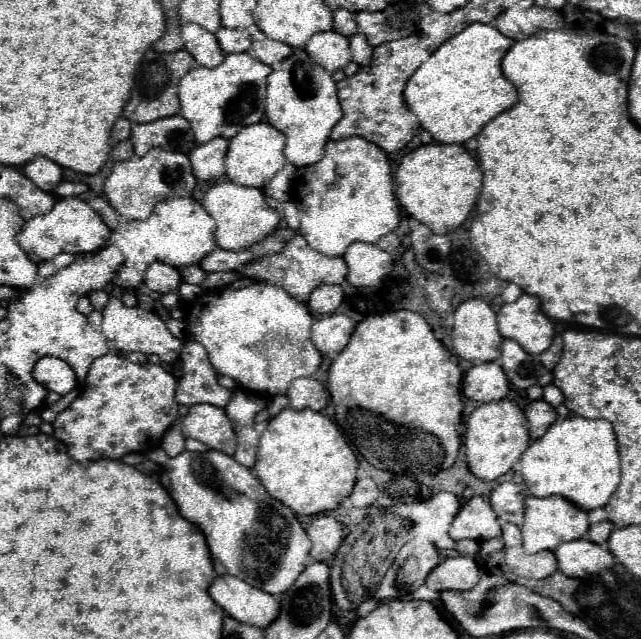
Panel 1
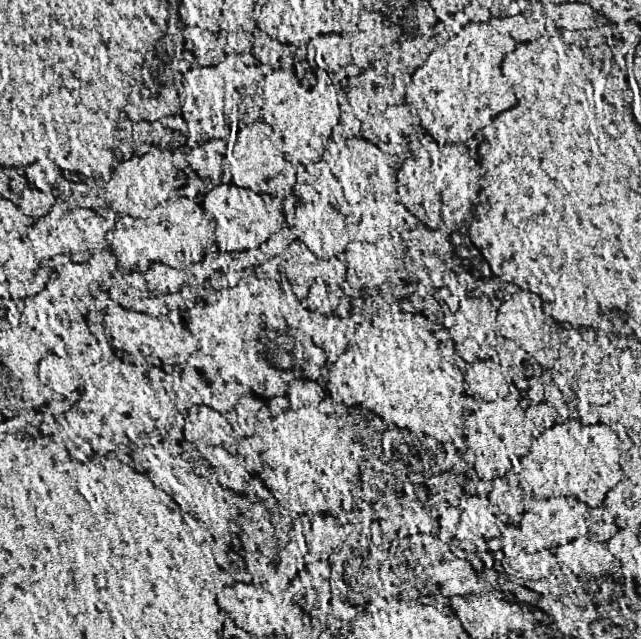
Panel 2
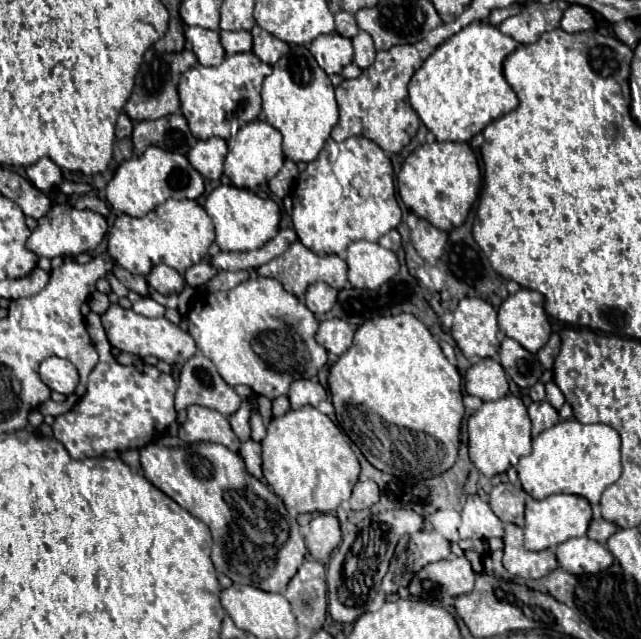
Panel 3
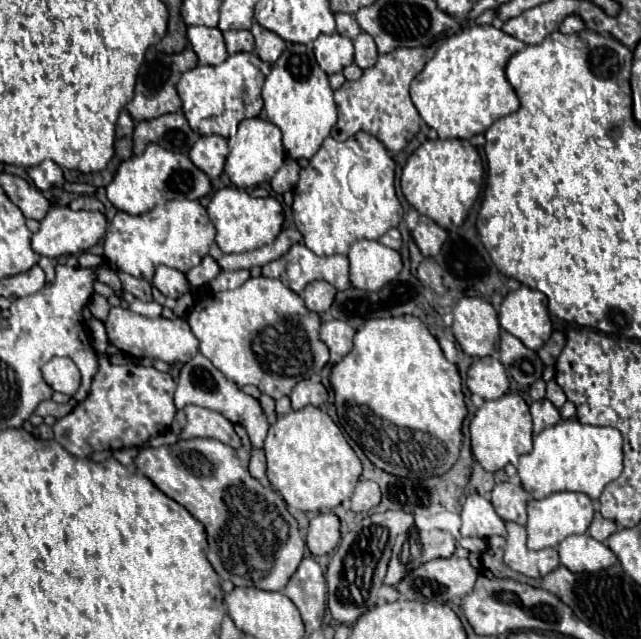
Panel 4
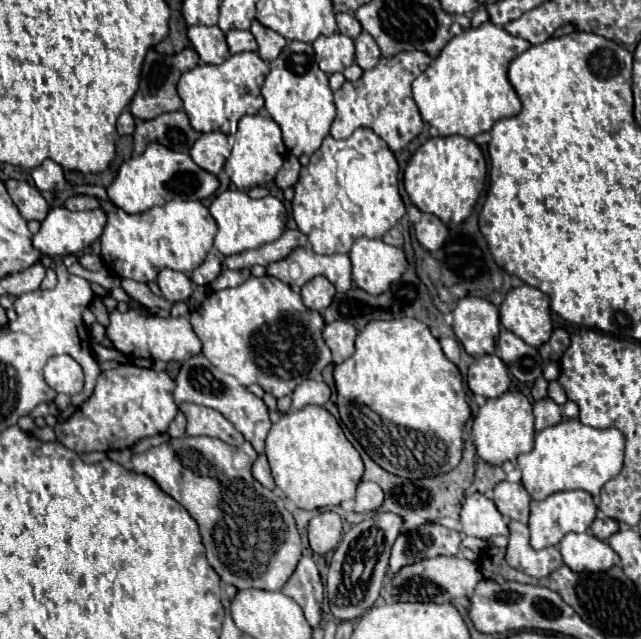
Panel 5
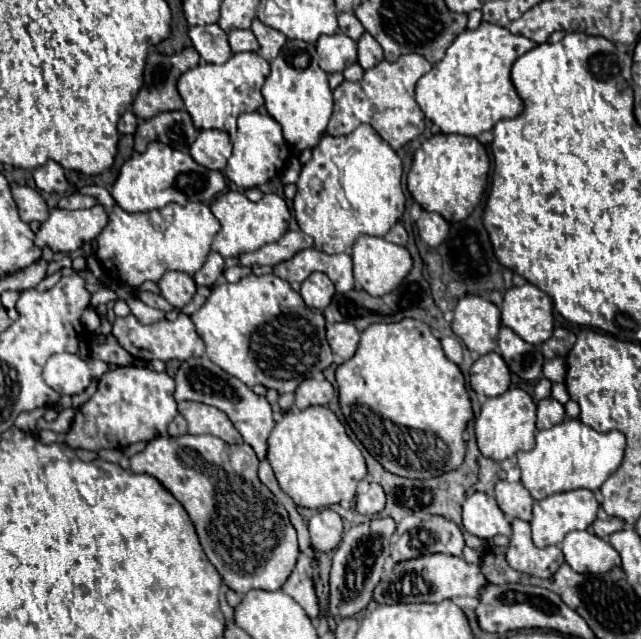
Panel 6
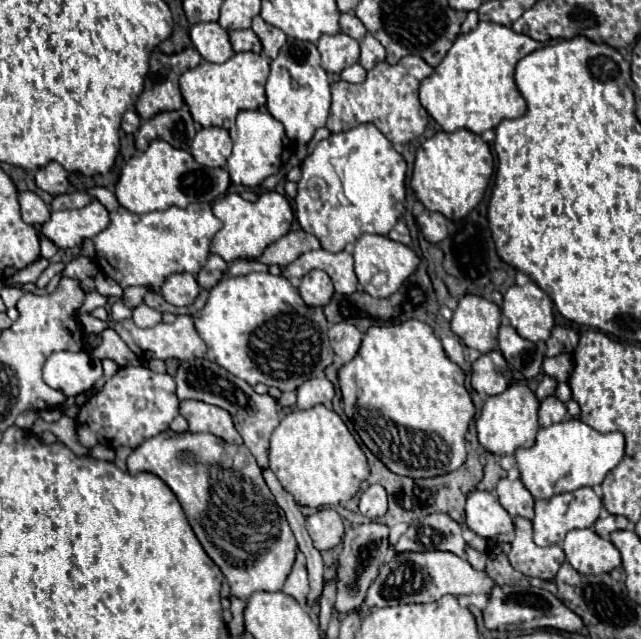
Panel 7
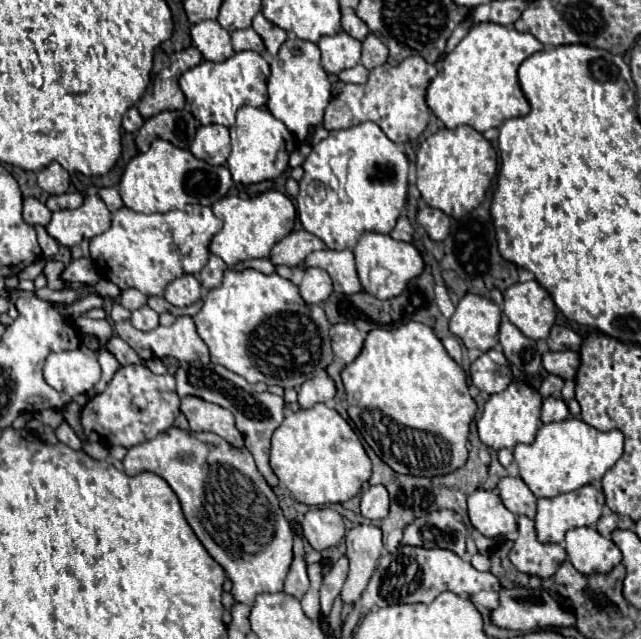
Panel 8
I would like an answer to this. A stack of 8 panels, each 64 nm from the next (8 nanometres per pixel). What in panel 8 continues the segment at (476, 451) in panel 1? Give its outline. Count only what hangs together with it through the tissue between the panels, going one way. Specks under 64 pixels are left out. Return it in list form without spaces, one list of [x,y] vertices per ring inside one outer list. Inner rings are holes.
[[[512,382],[504,392],[492,394],[488,398],[482,418],[478,420],[480,440],[494,450],[500,450],[500,448],[512,450],[518,442],[530,444],[540,428],[540,410],[542,410],[540,392],[530,388],[526,382]]]

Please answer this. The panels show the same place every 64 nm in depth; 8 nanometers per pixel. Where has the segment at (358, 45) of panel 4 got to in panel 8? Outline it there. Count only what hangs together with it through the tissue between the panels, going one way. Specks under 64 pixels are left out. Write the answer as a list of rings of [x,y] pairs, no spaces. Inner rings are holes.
[[[368,34],[362,42],[362,64],[372,70],[376,66],[382,66],[388,60],[388,48],[374,36]]]

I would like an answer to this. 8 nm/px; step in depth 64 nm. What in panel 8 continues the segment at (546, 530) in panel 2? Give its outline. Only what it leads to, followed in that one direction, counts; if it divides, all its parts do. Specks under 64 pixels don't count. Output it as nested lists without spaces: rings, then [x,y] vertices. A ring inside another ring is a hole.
[[[586,484],[574,492],[560,494],[556,498],[540,498],[538,500],[538,514],[536,514],[536,534],[540,542],[564,542],[564,534],[578,526],[594,526],[604,508],[604,494],[594,484]]]

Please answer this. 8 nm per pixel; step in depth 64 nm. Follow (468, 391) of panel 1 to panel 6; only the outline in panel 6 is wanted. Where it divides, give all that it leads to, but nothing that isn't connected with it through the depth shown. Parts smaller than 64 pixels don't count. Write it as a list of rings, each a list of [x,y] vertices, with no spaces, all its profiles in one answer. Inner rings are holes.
[[[498,352],[480,356],[470,368],[470,386],[476,394],[500,396],[510,386],[510,370]]]

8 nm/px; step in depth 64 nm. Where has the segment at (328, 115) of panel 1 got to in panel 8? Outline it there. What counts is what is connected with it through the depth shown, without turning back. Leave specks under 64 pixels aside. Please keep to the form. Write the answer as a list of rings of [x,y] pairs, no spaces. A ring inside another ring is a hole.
[[[290,36],[270,62],[272,74],[268,78],[268,110],[286,124],[286,128],[298,138],[308,136],[310,126],[320,126],[324,108],[330,102],[330,80],[320,64],[320,50],[314,42]]]

